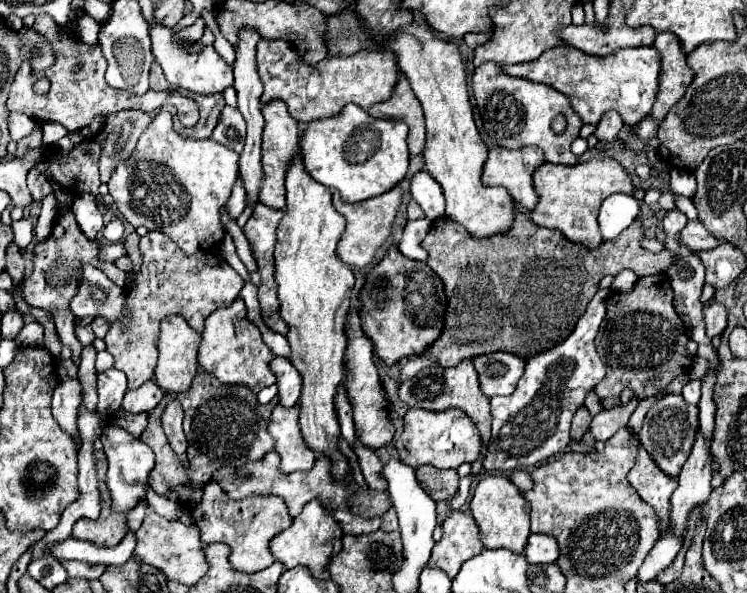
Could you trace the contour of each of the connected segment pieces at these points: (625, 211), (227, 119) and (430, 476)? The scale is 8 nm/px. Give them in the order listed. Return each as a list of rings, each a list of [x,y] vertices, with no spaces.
[[[611,195],[603,201],[599,211],[599,231],[603,233],[603,239],[613,239],[611,233],[625,231],[635,217],[639,215],[639,199],[635,195]]]
[[[225,107],[221,111],[221,117],[219,117],[219,123],[211,135],[217,143],[241,153],[243,151],[243,145],[245,145],[245,119],[241,115],[239,109],[233,109],[233,107]]]
[[[421,465],[417,467],[417,479],[421,483],[421,487],[435,499],[451,499],[457,493],[457,485],[459,485],[459,475],[455,469],[437,469],[433,465]]]

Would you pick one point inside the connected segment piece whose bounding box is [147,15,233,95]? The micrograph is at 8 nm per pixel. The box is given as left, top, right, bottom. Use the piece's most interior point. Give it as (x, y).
(205, 73)

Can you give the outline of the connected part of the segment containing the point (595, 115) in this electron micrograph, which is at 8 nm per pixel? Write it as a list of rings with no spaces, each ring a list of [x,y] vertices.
[[[553,47],[545,51],[537,61],[499,65],[501,71],[515,77],[525,77],[535,83],[545,83],[557,91],[569,95],[571,107],[583,119],[583,123],[597,125],[609,109],[615,109],[627,125],[637,125],[653,107],[657,99],[659,73],[661,73],[661,55],[655,47],[639,49],[621,49],[607,57],[587,55],[579,49]]]

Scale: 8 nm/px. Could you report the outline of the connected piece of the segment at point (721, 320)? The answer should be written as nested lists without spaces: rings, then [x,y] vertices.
[[[719,303],[707,305],[705,307],[705,323],[707,323],[709,339],[719,337],[727,327],[727,311],[725,311],[725,307],[719,305]]]

